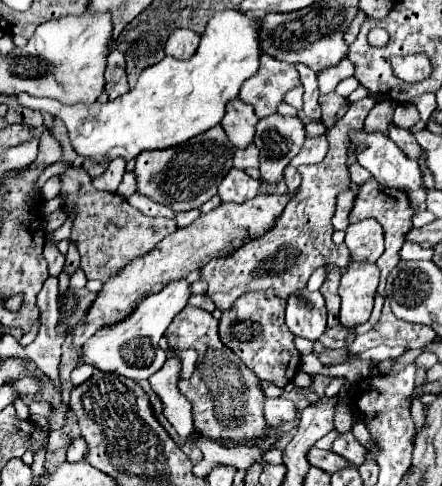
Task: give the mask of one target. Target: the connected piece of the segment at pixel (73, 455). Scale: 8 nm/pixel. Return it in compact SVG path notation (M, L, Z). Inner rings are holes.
M72 439L70 447L66 449L66 461L80 461L86 453L86 441L84 439Z

